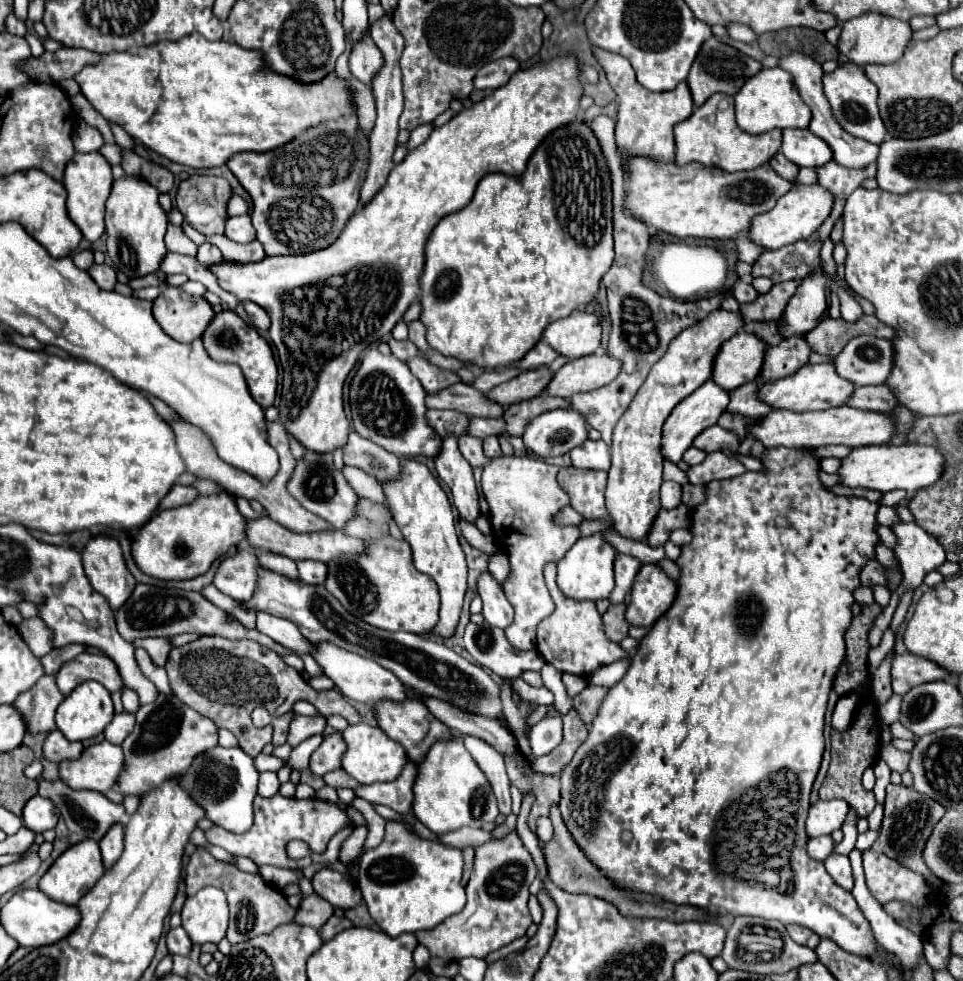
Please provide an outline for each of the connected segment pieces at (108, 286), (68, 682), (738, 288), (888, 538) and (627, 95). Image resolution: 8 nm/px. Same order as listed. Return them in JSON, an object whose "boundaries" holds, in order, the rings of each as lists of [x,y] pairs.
{"boundaries":[[[[93,264],[87,272],[103,290],[113,290],[113,286],[117,284],[117,272],[109,264]]],[[[79,654],[75,660],[63,664],[63,668],[57,672],[57,686],[67,696],[75,686],[81,682],[95,680],[103,684],[109,692],[117,692],[123,688],[123,680],[119,676],[117,666],[113,660],[101,654]]],[[[735,280],[735,284],[731,286],[731,294],[735,296],[735,300],[739,302],[739,304],[743,304],[743,302],[753,302],[755,298],[757,298],[757,292],[755,292],[755,288],[751,286],[751,282],[749,280]]],[[[877,526],[877,536],[879,536],[879,540],[887,546],[887,548],[895,548],[895,542],[897,542],[897,538],[895,538],[895,534],[891,532],[891,528],[887,528],[887,526]]],[[[595,48],[595,56],[619,98],[619,108],[615,116],[617,120],[615,140],[619,154],[629,156],[629,152],[637,152],[637,156],[653,156],[653,160],[675,160],[673,128],[681,120],[687,120],[695,110],[687,82],[677,84],[677,88],[669,92],[651,92],[637,82],[629,60],[625,60],[623,56],[599,48]]]]}

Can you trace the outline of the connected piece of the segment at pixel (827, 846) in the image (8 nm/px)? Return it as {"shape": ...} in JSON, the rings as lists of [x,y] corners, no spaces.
{"shape":[[[821,836],[821,838],[817,838],[817,840],[809,840],[809,844],[807,844],[807,854],[809,854],[809,858],[823,862],[823,860],[831,854],[833,846],[835,846],[835,844],[833,844],[831,836]]]}

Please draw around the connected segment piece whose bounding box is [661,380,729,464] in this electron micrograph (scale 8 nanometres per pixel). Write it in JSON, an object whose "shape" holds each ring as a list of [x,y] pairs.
{"shape":[[[707,380],[707,382],[705,382],[703,386],[699,386],[693,394],[689,394],[687,398],[683,398],[683,400],[673,408],[673,412],[669,414],[669,418],[665,420],[665,426],[663,426],[663,446],[661,446],[663,456],[665,456],[667,460],[671,460],[671,462],[677,464],[677,462],[681,460],[683,452],[691,446],[693,438],[695,438],[699,432],[703,432],[705,428],[717,424],[717,420],[719,420],[719,416],[725,412],[727,404],[729,404],[729,392],[723,390],[721,386],[717,386],[713,380]]]}

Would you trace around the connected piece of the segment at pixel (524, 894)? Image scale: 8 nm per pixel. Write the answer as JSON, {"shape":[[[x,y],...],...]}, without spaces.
{"shape":[[[509,832],[499,840],[489,840],[475,848],[475,866],[467,884],[467,904],[461,912],[449,916],[431,930],[417,932],[419,944],[423,944],[431,956],[459,962],[467,956],[485,958],[487,954],[511,944],[525,936],[531,926],[531,914],[527,908],[529,886],[537,878],[537,866],[533,856],[523,846],[517,832]]]}

